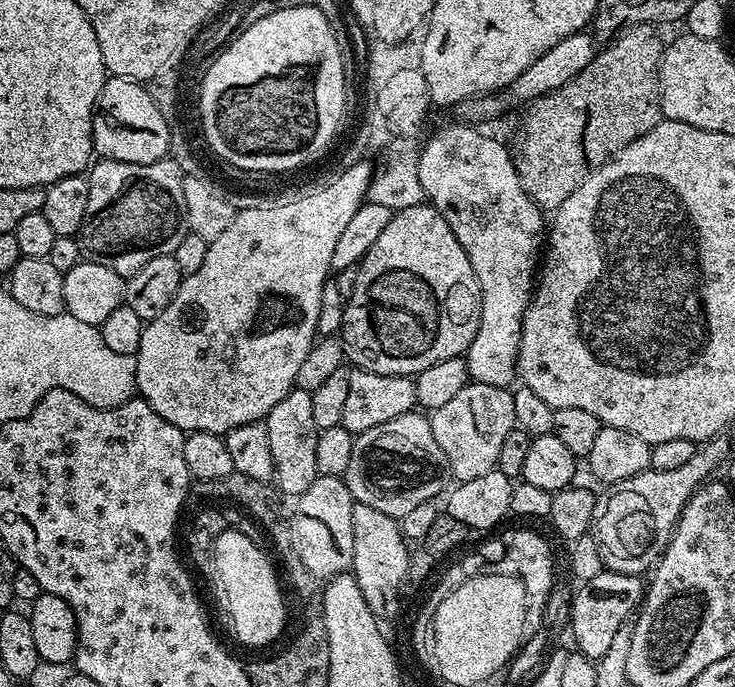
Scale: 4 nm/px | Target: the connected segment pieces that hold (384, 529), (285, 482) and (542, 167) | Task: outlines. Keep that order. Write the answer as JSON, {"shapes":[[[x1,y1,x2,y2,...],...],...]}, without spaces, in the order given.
{"shapes":[[[353,503,354,510,354,558,350,569,362,590,362,598,366,598,366,606,381,622,392,620,400,608,400,591,406,588,408,579,409,541,404,539,400,529,400,520,390,514,382,514,382,510,374,510,374,506]],[[293,387,291,392,285,394,282,402,270,410,264,425,266,435,270,438,270,454,274,458,276,474,274,484,285,497,295,498,310,490,310,482,314,482,318,475,318,461,316,460,316,447,318,447,318,434,320,429,314,426,314,413,312,413,310,398,311,391,306,387]],[[637,24,629,27,627,30,621,31,607,46,601,47,593,56,592,60,586,66,586,70,582,70,582,74,578,74,570,82,566,82,566,86,562,86,558,90,554,90,550,94,546,94,542,98,532,101,527,105,524,121,520,124,520,129,516,132,516,141,510,144,512,153,512,161,516,167,518,178,522,182,524,192,528,195,541,210,555,210,558,206,562,206,562,202,566,202,566,198,570,198,570,194,574,194,574,190,597,168,608,163,613,156,618,155,626,145,634,142,642,134,646,134,650,130,654,130,654,126,659,124,662,119,660,111,660,57,663,56,665,45,660,43,656,36,655,27,647,24]]]}

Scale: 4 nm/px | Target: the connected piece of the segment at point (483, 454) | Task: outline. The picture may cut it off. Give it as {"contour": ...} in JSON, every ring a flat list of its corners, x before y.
{"contour":[[469,382,465,388,458,390,450,402,431,409,430,419,434,430,434,442,442,446,442,454,446,454,449,473,457,481,479,478,481,474,493,471,498,462,498,453,502,451,502,441,510,430,516,427,514,418,514,398,507,387,498,384,478,384]]}

